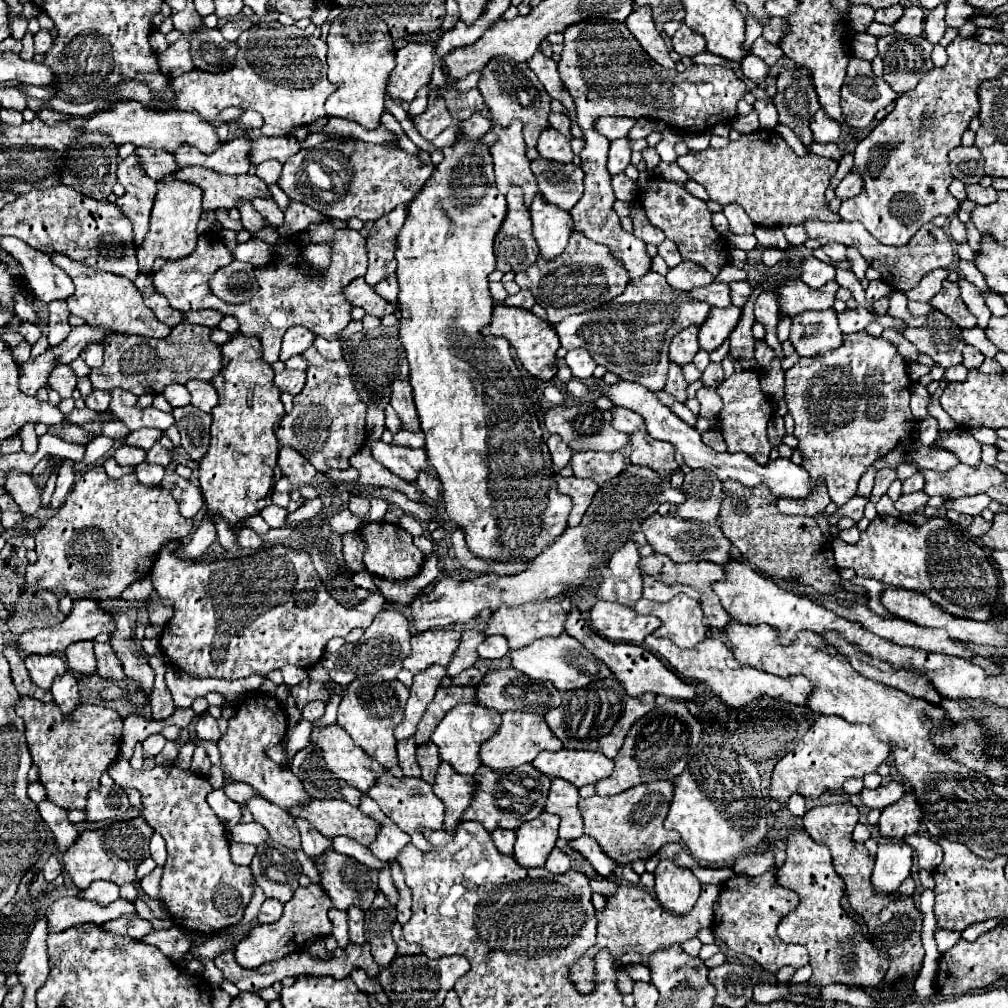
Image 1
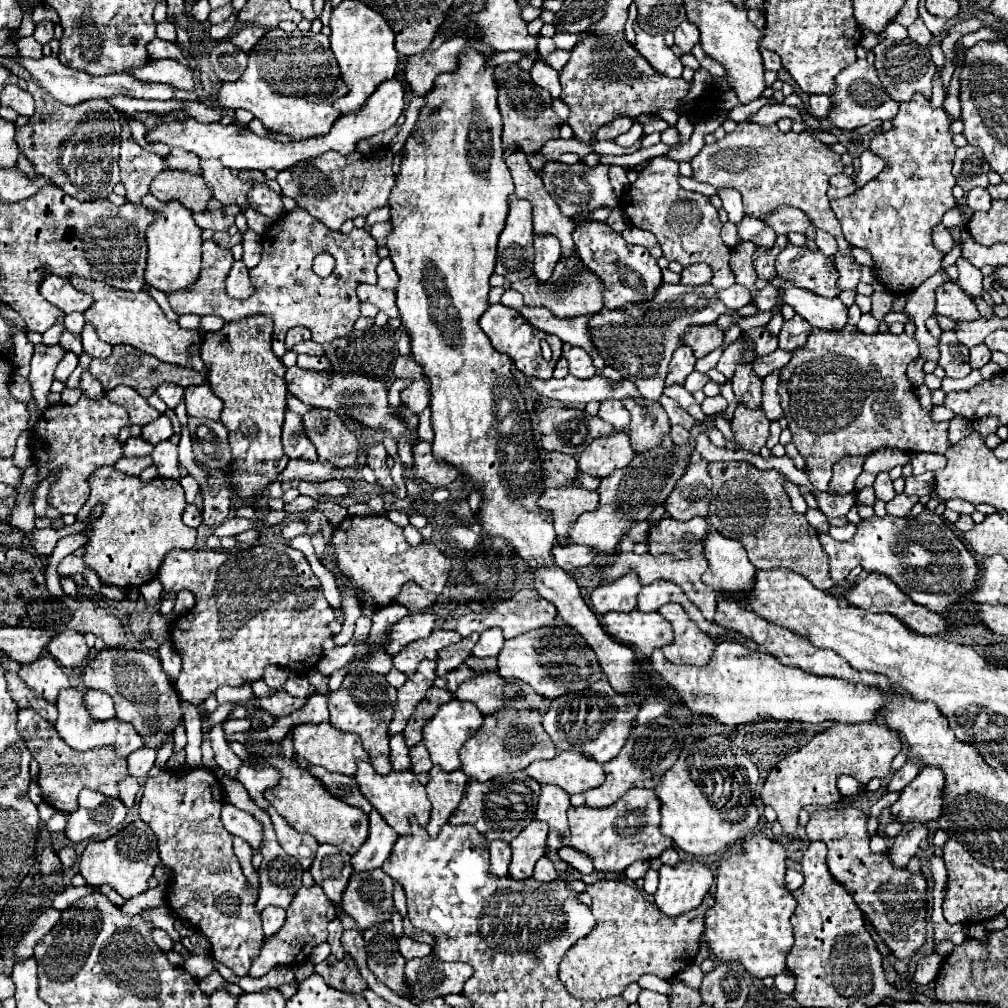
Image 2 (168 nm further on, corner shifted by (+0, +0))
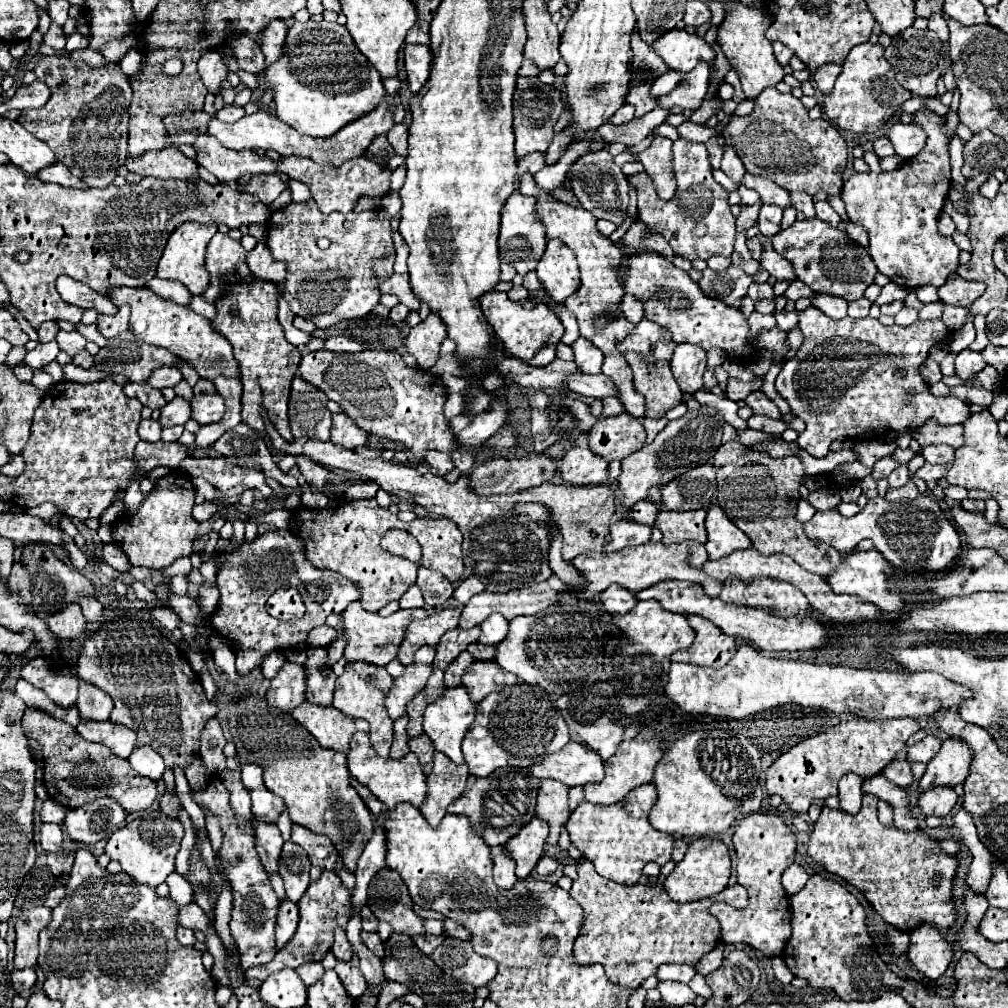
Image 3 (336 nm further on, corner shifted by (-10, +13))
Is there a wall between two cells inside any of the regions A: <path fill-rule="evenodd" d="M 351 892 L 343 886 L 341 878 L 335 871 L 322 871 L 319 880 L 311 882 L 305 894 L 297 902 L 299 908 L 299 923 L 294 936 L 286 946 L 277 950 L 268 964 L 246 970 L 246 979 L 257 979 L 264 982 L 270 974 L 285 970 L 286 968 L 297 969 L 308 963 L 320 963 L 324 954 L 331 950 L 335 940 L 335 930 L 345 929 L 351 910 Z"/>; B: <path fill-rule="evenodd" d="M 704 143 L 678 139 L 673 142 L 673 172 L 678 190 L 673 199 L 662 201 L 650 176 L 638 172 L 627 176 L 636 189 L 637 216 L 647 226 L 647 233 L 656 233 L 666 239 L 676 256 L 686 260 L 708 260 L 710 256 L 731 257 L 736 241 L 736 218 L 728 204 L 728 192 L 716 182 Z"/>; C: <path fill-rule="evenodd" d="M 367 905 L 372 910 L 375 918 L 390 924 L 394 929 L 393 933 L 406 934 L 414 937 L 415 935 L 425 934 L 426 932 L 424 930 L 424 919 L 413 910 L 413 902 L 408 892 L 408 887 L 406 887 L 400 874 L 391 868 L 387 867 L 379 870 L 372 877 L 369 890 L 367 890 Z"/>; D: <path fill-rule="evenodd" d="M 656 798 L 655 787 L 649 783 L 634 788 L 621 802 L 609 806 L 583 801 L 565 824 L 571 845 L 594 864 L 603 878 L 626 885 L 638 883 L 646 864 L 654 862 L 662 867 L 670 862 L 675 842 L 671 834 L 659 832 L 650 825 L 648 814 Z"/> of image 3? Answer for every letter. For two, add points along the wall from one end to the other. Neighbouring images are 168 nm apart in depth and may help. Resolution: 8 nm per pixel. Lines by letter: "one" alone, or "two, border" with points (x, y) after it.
A: one
B: one
C: one
D: one

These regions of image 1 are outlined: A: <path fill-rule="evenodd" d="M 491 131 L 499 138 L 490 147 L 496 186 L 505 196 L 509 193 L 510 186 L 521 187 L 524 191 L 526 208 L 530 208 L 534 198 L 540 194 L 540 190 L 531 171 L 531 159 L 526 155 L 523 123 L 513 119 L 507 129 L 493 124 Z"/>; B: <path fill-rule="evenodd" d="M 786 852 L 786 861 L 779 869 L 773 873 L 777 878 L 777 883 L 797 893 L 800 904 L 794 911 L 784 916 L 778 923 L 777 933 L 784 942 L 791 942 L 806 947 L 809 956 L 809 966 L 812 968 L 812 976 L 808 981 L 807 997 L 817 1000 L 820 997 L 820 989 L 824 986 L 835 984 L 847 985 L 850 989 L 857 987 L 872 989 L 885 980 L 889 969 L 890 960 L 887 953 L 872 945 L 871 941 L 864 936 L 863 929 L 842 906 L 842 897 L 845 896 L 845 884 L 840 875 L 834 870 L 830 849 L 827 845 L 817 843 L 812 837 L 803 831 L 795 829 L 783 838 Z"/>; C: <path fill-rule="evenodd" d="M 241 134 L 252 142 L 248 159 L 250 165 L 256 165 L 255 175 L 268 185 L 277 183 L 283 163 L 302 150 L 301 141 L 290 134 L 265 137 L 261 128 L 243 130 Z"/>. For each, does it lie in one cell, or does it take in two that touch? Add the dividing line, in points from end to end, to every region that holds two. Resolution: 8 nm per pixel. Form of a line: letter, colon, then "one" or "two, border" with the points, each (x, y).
A: one
B: one
C: two, border (282, 164), (274, 159), (268, 159), (256, 166)

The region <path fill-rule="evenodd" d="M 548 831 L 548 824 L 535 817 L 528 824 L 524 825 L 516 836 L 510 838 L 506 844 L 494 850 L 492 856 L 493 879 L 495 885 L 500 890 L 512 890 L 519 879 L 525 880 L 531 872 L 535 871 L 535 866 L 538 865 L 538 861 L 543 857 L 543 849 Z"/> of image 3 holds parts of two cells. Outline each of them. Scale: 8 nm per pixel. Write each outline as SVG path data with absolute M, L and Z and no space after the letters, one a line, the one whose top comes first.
M535 817L524 825L516 836L503 844L505 853L516 865L515 874L518 879L525 880L535 871L535 866L543 857L548 831L548 824Z
M497 847L493 852L493 879L500 890L512 890L519 880L515 874L516 865L505 853L505 847Z

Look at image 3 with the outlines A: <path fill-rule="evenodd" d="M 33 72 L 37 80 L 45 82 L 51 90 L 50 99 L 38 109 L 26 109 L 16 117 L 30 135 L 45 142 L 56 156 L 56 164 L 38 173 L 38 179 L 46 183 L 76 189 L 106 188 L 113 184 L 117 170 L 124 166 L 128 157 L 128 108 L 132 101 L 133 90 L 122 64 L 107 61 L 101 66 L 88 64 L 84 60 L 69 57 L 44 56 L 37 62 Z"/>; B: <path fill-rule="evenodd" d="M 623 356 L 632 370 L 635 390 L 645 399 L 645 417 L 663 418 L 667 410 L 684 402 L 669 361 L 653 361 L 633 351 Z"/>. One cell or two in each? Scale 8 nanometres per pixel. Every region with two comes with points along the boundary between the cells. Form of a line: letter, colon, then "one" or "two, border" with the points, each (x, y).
A: two, border (57, 161), (61, 161), (88, 186)
B: one

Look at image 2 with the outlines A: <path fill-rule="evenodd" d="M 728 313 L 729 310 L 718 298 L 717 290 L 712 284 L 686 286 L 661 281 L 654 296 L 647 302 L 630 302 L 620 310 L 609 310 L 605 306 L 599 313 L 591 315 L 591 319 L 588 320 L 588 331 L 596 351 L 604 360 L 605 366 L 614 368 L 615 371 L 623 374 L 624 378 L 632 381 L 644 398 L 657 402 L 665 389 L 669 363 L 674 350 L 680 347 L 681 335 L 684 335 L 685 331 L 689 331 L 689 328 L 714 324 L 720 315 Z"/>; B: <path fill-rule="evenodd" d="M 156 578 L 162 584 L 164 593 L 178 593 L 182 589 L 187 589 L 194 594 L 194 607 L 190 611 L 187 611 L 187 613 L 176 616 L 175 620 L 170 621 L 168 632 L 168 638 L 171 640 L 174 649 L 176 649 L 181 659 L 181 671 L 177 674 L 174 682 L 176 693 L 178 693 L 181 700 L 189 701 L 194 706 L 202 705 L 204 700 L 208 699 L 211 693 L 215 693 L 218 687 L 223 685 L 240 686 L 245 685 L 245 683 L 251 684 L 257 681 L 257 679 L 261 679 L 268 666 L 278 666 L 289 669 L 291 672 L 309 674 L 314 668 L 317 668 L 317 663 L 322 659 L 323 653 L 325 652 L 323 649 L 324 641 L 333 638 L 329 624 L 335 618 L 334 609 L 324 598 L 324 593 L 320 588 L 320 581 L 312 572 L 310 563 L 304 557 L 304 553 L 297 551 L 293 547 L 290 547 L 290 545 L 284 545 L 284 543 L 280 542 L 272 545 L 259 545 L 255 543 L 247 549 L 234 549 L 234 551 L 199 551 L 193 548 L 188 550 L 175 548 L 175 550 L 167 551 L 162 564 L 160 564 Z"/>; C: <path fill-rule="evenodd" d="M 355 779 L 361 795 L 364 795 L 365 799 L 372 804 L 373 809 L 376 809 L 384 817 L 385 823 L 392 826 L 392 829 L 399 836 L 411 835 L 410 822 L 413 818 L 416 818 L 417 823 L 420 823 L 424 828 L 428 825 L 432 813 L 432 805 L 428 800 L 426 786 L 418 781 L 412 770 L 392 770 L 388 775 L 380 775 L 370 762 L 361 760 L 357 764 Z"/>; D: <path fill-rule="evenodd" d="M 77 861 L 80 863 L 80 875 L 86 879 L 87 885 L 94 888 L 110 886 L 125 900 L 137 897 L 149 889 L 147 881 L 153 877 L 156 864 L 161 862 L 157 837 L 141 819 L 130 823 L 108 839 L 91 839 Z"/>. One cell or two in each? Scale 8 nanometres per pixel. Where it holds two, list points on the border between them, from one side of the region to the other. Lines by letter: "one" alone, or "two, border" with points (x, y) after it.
A: one
B: one
C: one
D: one

